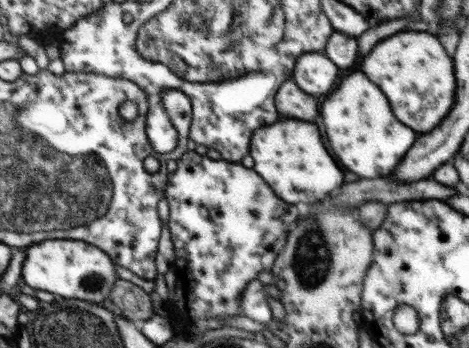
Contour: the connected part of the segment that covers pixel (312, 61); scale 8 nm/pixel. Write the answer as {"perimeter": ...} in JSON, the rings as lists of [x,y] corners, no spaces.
{"perimeter":[[[307,52],[299,57],[295,64],[293,80],[303,88],[303,92],[311,96],[319,96],[331,92],[339,76],[339,68],[323,54]]]}

